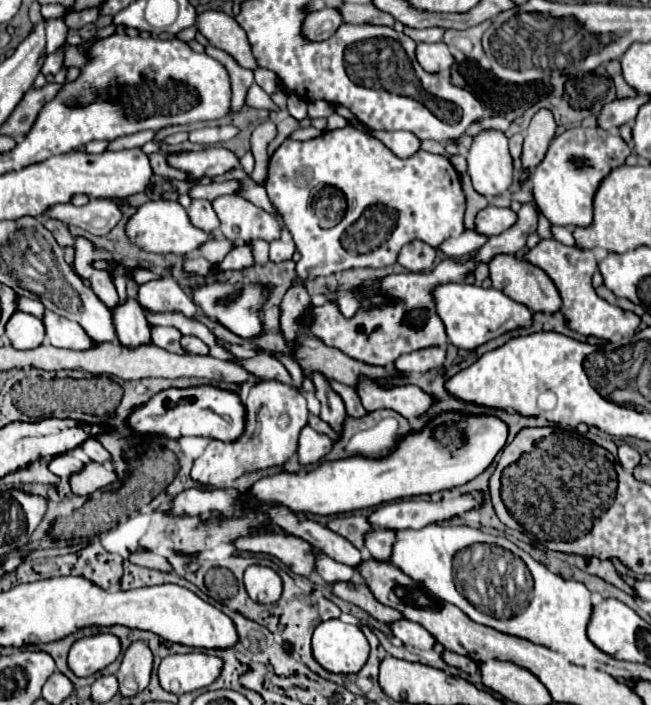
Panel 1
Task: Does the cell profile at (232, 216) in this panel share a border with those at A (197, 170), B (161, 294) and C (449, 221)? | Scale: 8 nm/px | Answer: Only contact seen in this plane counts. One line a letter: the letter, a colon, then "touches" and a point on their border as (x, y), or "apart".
A: apart
B: apart
C: touches (280, 222)

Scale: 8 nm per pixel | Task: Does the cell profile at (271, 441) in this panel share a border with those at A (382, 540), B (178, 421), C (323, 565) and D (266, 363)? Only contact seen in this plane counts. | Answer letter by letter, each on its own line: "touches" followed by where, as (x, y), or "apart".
A: apart
B: touches (242, 432)
C: apart
D: touches (277, 380)

